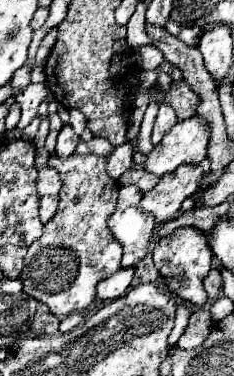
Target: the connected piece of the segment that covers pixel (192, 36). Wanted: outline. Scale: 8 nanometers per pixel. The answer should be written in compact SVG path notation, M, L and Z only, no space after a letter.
M173 21L167 23L167 31L173 33L175 37L179 37L189 47L195 47L199 43L199 35L201 35L201 29L199 27L181 27L181 25L173 23Z

